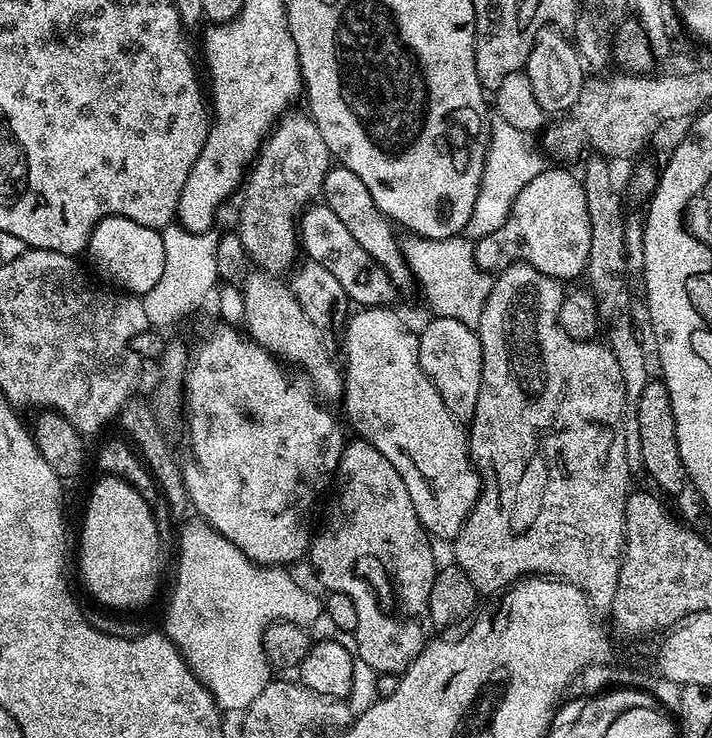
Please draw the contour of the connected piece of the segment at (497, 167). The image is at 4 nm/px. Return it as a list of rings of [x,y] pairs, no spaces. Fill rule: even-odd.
[[[496,118],[493,121],[488,157],[485,158],[484,164],[482,160],[482,171],[478,176],[480,181],[478,198],[475,199],[474,210],[471,211],[471,220],[466,229],[475,239],[496,232],[507,220],[517,194],[546,168],[545,157],[537,145],[537,149],[532,145],[533,137],[529,133],[516,130],[505,120]]]

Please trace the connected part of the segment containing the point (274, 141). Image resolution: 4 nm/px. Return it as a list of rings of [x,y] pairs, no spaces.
[[[296,111],[285,112],[276,121],[242,192],[238,225],[242,246],[247,259],[259,271],[269,274],[287,273],[297,263],[298,221],[304,209],[321,195],[330,167],[330,153],[318,126],[307,111]]]

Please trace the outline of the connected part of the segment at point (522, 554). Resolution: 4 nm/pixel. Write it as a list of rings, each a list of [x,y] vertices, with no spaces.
[[[521,262],[511,263],[507,268],[503,269],[493,279],[492,289],[490,290],[489,297],[486,298],[485,308],[481,312],[480,324],[478,327],[478,335],[480,337],[480,345],[482,346],[482,386],[478,390],[478,404],[474,406],[474,414],[470,423],[467,425],[466,431],[468,434],[468,452],[472,456],[472,463],[477,472],[480,474],[480,496],[476,500],[476,505],[473,506],[471,514],[464,519],[462,530],[454,541],[456,547],[456,556],[454,556],[454,563],[463,570],[470,578],[470,582],[474,582],[477,593],[481,597],[492,596],[503,593],[505,590],[512,587],[517,580],[523,580],[525,576],[550,576],[559,578],[561,580],[569,580],[571,584],[577,584],[583,590],[585,596],[588,598],[589,604],[593,609],[600,614],[611,613],[612,603],[614,602],[614,594],[618,590],[618,574],[620,573],[620,563],[624,561],[624,515],[626,514],[626,502],[628,501],[628,494],[630,491],[630,477],[628,474],[628,454],[630,445],[628,440],[624,437],[624,399],[626,393],[624,391],[624,383],[622,382],[622,370],[618,370],[618,362],[616,356],[613,354],[611,347],[607,343],[596,344],[595,339],[591,340],[575,340],[570,338],[570,334],[566,334],[566,330],[562,330],[562,326],[558,322],[558,310],[562,306],[564,297],[566,295],[566,288],[561,281],[556,280],[554,277],[548,277],[542,273],[541,270],[535,269],[530,264]]]

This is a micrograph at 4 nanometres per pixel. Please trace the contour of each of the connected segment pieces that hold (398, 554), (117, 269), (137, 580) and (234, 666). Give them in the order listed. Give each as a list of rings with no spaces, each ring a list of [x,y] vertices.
[[[352,438],[345,443],[335,488],[336,497],[328,508],[324,529],[310,540],[312,568],[328,592],[341,592],[354,602],[358,610],[354,652],[358,659],[367,662],[377,674],[403,674],[414,658],[418,658],[430,636],[430,586],[438,571],[436,556],[432,553],[433,541],[424,531],[414,502],[410,502],[410,490],[406,490],[402,474],[398,474],[398,470],[394,470],[394,466],[370,446],[370,442]]]
[[[105,216],[101,219],[92,231],[86,252],[102,275],[118,280],[119,287],[133,295],[143,296],[152,290],[165,269],[161,233],[125,216]]]
[[[105,475],[104,480],[100,480],[92,488],[92,493],[88,496],[88,509],[84,512],[84,529],[80,532],[80,572],[84,575],[84,584],[92,591],[92,596],[96,600],[101,600],[104,604],[109,604],[112,608],[136,608],[139,604],[144,604],[156,592],[156,579],[160,576],[160,536],[162,530],[156,525],[154,514],[150,510],[150,506],[142,498],[142,494],[138,494],[138,490],[134,490],[134,486],[130,486],[118,476]]]
[[[192,518],[187,521],[188,525],[180,532],[180,561],[176,564],[176,585],[172,588],[172,601],[168,604],[168,617],[164,620],[162,631],[165,636],[169,636],[174,642],[177,650],[184,655],[184,660],[190,666],[197,678],[204,683],[206,690],[214,698],[214,702],[219,706],[221,713],[228,712],[243,713],[250,706],[250,702],[254,702],[254,698],[258,698],[258,694],[262,694],[262,690],[266,690],[268,681],[273,679],[274,668],[269,663],[267,654],[263,648],[263,635],[266,634],[267,628],[276,621],[288,621],[298,624],[301,628],[311,629],[311,624],[316,619],[321,619],[322,616],[322,600],[321,597],[316,597],[314,593],[307,592],[294,577],[291,576],[291,571],[285,570],[280,566],[265,566],[263,564],[255,564],[252,559],[234,546],[234,542],[230,542],[222,534],[218,534],[208,524],[199,518]]]

